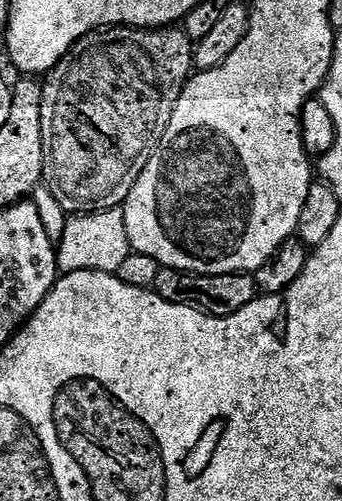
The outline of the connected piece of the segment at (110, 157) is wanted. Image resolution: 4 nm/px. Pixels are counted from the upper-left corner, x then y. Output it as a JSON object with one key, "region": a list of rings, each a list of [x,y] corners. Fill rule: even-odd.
{"region":[[[109,26],[100,32],[90,32],[82,40],[76,41],[72,52],[53,69],[44,85],[45,97],[41,107],[43,122],[43,158],[45,159],[44,187],[55,194],[59,206],[67,214],[92,214],[105,212],[110,208],[120,208],[131,194],[135,182],[139,182],[139,174],[147,166],[153,153],[161,147],[161,139],[165,137],[167,126],[171,126],[171,114],[175,114],[175,106],[185,89],[185,83],[195,72],[195,44],[188,34],[177,26]]]}

